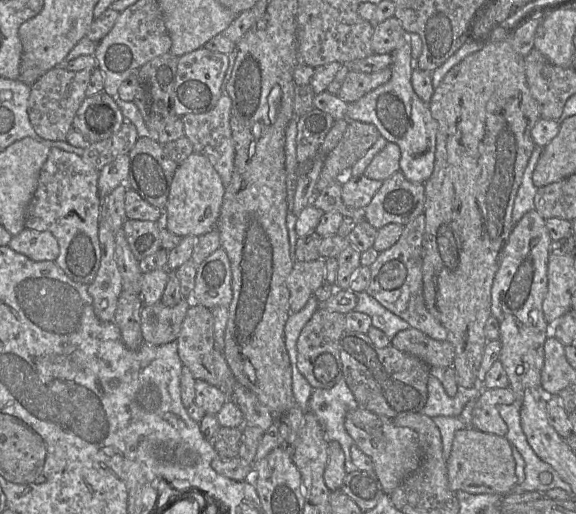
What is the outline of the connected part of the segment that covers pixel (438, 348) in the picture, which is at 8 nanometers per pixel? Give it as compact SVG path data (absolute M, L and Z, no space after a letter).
M416 328L398 332L391 339L391 346L414 355L429 367L452 367L455 351L453 345L445 341L430 338Z

